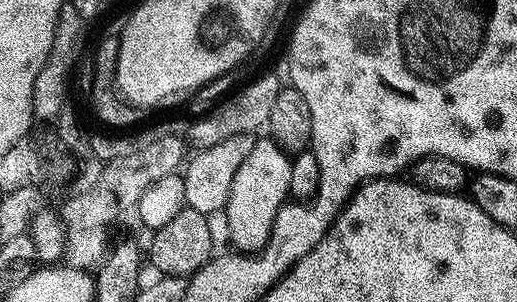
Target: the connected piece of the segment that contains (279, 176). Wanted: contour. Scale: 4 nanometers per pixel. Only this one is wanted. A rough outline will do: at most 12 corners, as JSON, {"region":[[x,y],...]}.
{"region":[[256,140],[225,216],[236,250],[267,246],[288,200],[292,158]]}

